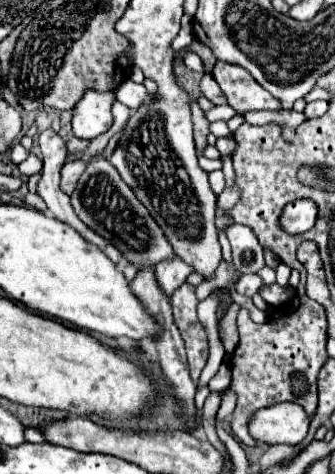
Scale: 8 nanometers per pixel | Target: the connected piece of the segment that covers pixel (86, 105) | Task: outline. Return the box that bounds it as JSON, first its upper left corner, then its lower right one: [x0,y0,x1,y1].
[72,91,114,141]

